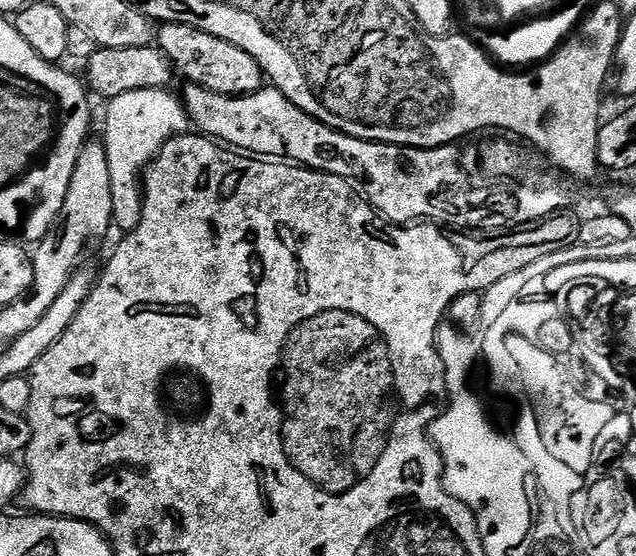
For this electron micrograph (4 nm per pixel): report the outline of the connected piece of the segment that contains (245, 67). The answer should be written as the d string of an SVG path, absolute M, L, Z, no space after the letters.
M183 23L161 24L156 31L157 46L165 52L177 72L191 83L226 96L251 95L264 85L262 67L248 53L223 38L204 33Z

